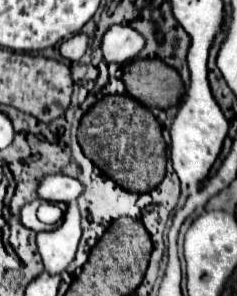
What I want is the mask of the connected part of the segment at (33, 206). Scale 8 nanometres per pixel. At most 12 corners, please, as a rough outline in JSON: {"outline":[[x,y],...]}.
{"outline":[[39,198],[25,204],[21,224],[33,232],[51,230],[55,226],[37,220],[35,212],[41,206]]}

